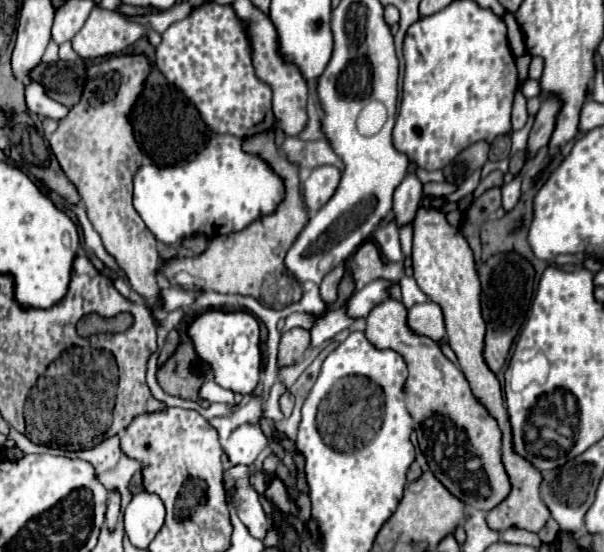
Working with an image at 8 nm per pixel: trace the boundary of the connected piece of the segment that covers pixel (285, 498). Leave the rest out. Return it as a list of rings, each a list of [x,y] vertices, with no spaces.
[[[275,478],[273,482],[271,482],[271,486],[267,488],[267,498],[269,500],[273,500],[275,502],[275,506],[281,510],[281,512],[291,512],[291,500],[289,500],[289,494],[287,494],[287,490],[285,490],[285,486],[283,486],[283,482],[279,480],[279,478]]]

